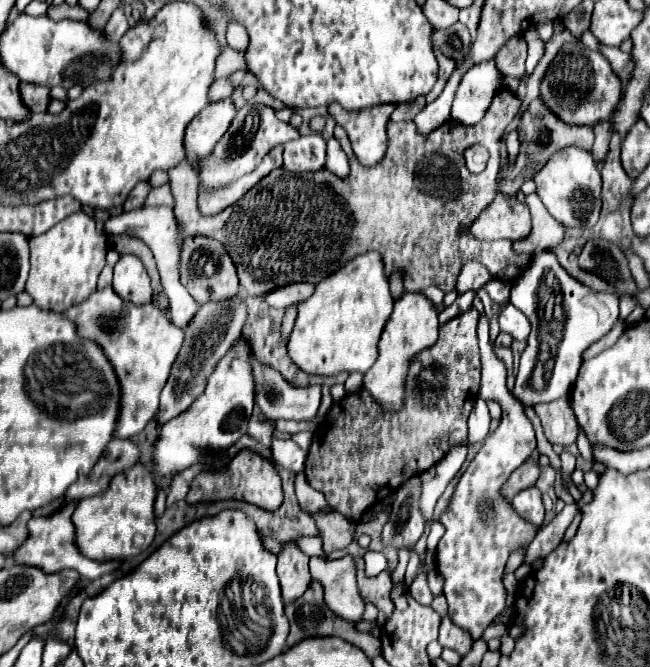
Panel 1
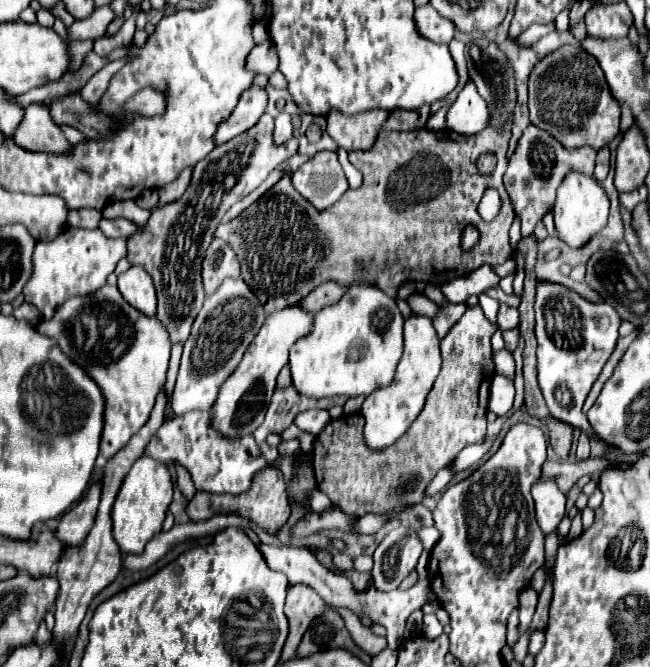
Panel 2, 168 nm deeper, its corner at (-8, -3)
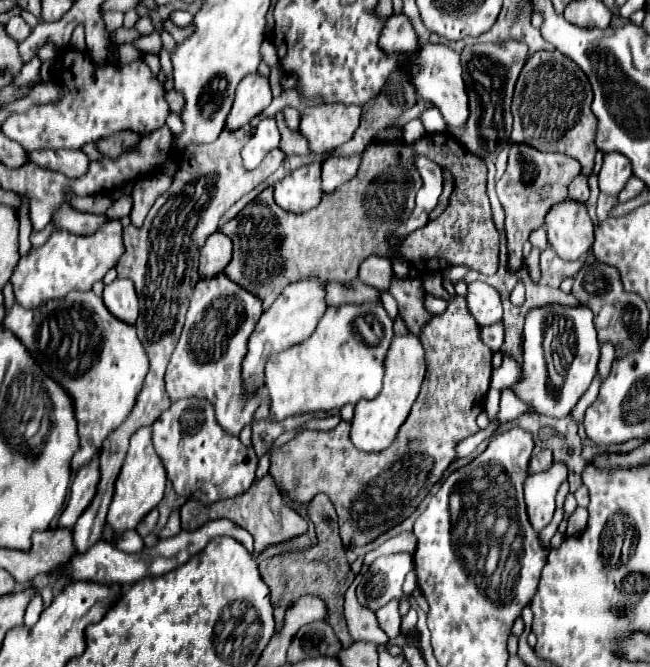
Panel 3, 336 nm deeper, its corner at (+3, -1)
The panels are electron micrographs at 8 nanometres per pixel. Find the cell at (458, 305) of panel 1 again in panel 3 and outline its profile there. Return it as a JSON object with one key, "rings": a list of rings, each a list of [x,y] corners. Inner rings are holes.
{"rings":[[[391,279],[389,293],[399,305],[399,315],[405,321],[411,333],[419,333],[419,329],[431,319],[431,315],[423,307],[423,285],[421,279]]]}

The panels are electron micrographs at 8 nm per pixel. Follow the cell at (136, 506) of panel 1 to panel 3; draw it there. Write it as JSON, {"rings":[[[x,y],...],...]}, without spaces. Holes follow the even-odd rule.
{"rings":[[[141,427],[133,437],[131,437],[131,445],[127,451],[127,457],[123,461],[121,473],[117,477],[115,483],[115,495],[107,513],[107,525],[119,535],[127,529],[135,529],[139,525],[139,521],[153,509],[159,505],[159,501],[163,499],[163,491],[165,491],[165,467],[161,465],[161,459],[157,457],[155,449],[153,449],[153,441],[151,441],[151,427]]]}

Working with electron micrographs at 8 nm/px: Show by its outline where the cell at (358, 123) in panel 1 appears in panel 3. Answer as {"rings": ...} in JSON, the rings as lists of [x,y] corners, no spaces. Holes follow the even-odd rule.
{"rings":[[[315,105],[307,107],[299,133],[307,139],[311,153],[321,155],[349,141],[359,127],[361,107],[357,105]]]}

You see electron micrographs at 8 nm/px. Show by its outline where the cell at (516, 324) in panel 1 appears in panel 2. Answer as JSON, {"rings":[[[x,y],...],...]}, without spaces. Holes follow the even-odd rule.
{"rings":[[[500,305],[498,311],[498,327],[500,329],[516,329],[520,325],[520,313],[514,307],[508,305]]]}

